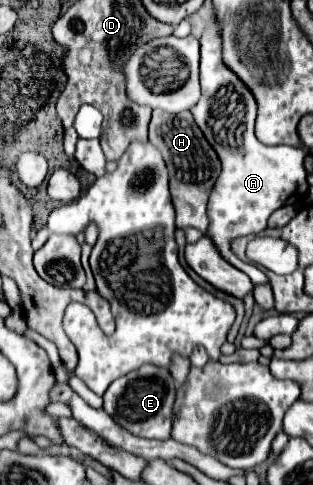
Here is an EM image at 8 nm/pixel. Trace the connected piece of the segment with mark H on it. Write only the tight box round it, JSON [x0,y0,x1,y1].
[149,110,221,234]

